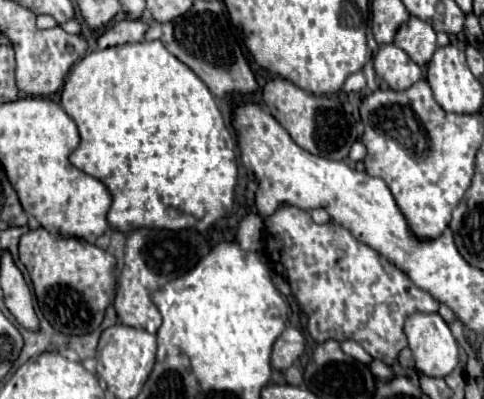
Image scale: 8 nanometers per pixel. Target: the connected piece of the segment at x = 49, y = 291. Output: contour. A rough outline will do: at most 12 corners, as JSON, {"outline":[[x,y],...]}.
{"outline":[[27,231],[19,259],[45,319],[99,329],[115,257],[77,237]]}

